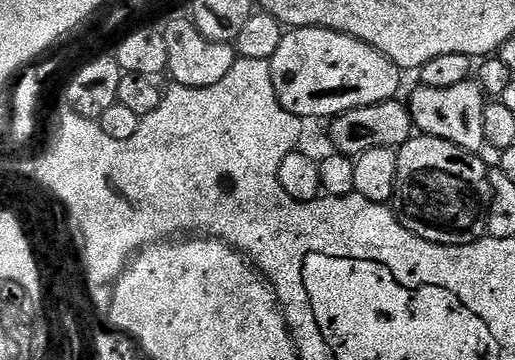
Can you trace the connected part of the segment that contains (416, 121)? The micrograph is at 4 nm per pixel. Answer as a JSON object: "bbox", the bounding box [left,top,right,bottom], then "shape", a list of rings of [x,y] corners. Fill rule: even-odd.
{"bbox":[407,79,487,154],"shape":[[[470,79],[463,83],[455,83],[455,87],[442,89],[427,87],[423,84],[418,84],[416,88],[417,90],[407,98],[407,104],[414,130],[418,134],[447,139],[463,147],[468,153],[480,154],[486,148],[483,135],[483,113],[487,97],[476,80]]]}

